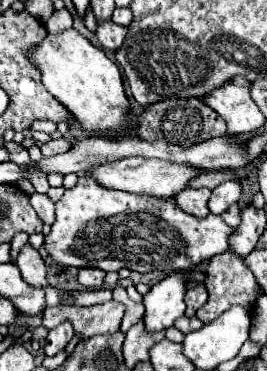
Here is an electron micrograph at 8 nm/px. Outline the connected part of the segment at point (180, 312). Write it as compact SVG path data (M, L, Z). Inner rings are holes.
M174 272L162 282L154 284L150 292L144 296L144 326L146 332L160 332L174 326L174 320L184 316L186 304L184 304L184 274L186 272Z

